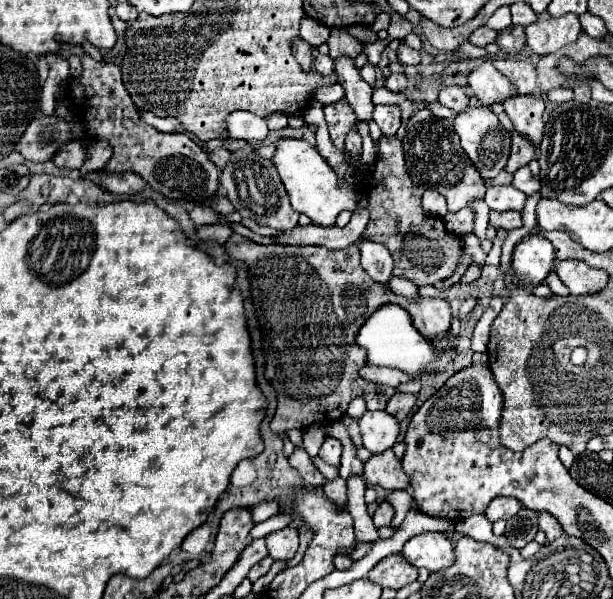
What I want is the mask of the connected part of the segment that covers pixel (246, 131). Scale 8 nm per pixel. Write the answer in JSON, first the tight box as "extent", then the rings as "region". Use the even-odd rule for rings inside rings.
{"extent":[228,112,268,142],"region":[[[232,112],[228,118],[228,132],[234,140],[262,142],[268,136],[268,126],[264,118],[252,116],[250,112]]]}

